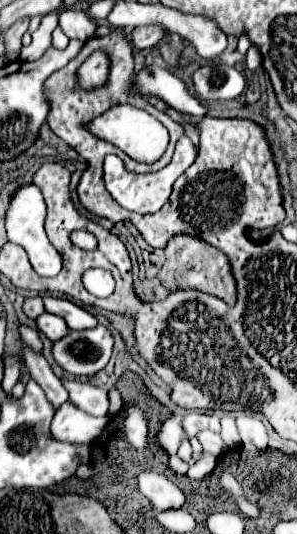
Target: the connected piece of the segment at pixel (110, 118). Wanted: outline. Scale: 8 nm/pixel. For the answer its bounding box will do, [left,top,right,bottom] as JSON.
[89,104,169,164]

